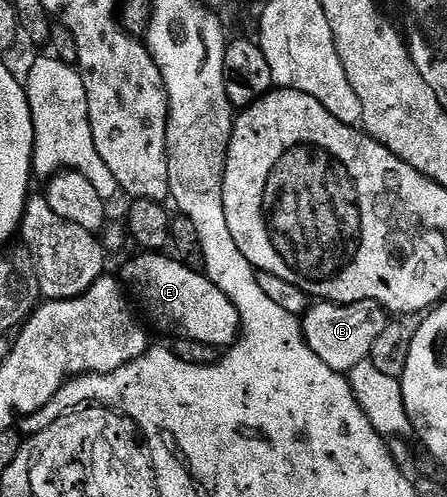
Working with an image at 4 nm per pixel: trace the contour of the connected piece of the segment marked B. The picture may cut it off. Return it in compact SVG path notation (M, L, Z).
M360 301L350 305L317 303L304 314L303 328L311 351L315 351L315 355L319 355L319 359L323 359L327 367L348 375L359 363L369 360L371 347L375 347L375 339L383 335L390 320L390 314L374 301Z

